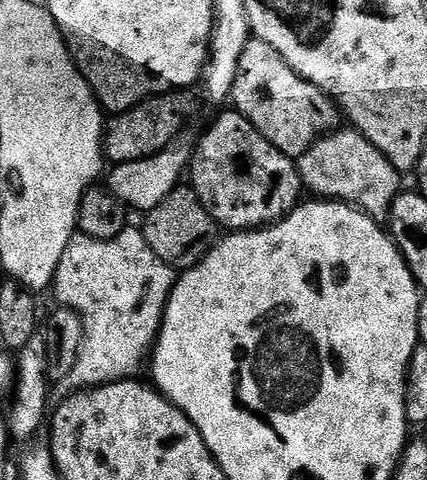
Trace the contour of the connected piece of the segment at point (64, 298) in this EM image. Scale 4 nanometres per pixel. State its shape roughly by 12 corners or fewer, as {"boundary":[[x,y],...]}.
{"boundary":[[140,228],[71,236],[55,270],[79,312],[73,369],[48,410],[137,373],[176,270]]}

